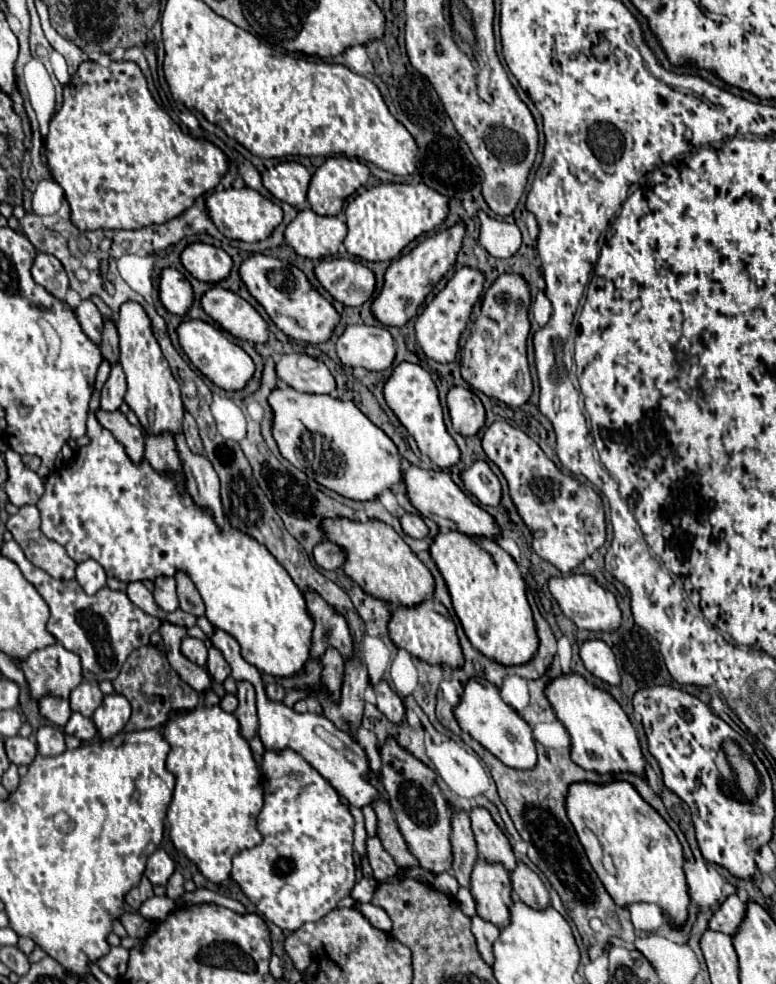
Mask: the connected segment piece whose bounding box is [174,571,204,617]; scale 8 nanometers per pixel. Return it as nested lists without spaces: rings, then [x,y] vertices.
[[[176,571],[176,583],[178,583],[178,599],[180,609],[186,613],[192,613],[196,617],[204,615],[204,601],[200,601],[200,593],[196,585],[192,585],[192,579],[184,571]]]

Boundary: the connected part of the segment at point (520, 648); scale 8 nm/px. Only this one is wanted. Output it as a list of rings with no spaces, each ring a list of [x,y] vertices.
[[[460,531],[438,533],[430,545],[430,557],[446,581],[454,611],[470,643],[502,665],[530,661],[538,649],[538,637],[526,601],[524,579],[514,559],[494,539],[472,537]]]

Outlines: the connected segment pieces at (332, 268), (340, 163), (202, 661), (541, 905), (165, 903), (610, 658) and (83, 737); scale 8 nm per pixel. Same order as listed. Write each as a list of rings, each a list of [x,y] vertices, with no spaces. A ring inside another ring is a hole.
[[[328,259],[314,267],[320,285],[346,307],[358,307],[370,299],[374,291],[374,273],[358,261]]]
[[[348,157],[326,159],[312,175],[308,201],[312,211],[318,215],[338,215],[344,207],[346,197],[366,185],[370,169]]]
[[[184,637],[182,639],[182,653],[196,665],[204,667],[206,665],[206,645],[204,641],[200,639],[194,639],[194,637]]]
[[[518,863],[518,867],[510,873],[510,879],[512,879],[514,897],[518,901],[522,901],[524,905],[528,905],[536,911],[542,911],[542,909],[550,907],[550,895],[548,895],[546,885],[524,863]]]
[[[152,897],[140,907],[140,915],[150,921],[164,921],[174,909],[174,901],[168,897]]]
[[[586,639],[580,645],[580,659],[584,661],[584,667],[598,679],[610,685],[620,683],[620,675],[616,669],[614,653],[602,639]]]
[[[72,713],[72,717],[68,719],[68,723],[64,727],[64,733],[74,735],[80,741],[90,741],[90,739],[96,737],[98,731],[96,731],[92,719],[88,719],[88,717],[80,715],[80,713]]]

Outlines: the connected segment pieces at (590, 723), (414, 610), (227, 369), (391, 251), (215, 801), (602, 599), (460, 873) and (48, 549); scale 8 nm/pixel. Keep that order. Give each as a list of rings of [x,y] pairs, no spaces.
[[[566,673],[550,679],[544,695],[550,701],[558,721],[570,735],[572,761],[576,761],[576,765],[598,773],[644,773],[644,759],[640,753],[636,731],[618,701],[608,691],[588,683],[578,673]]]
[[[426,599],[418,605],[412,607],[392,607],[390,609],[390,619],[388,619],[388,633],[390,639],[396,647],[406,649],[414,657],[426,661],[426,663],[438,663],[438,665],[450,665],[460,667],[462,665],[462,649],[458,645],[458,635],[456,635],[456,625],[446,611],[446,607],[440,601]]]
[[[188,319],[188,321],[182,321],[178,325],[176,333],[178,333],[178,343],[180,343],[182,351],[188,355],[190,363],[200,373],[204,373],[214,385],[218,385],[226,391],[238,391],[252,377],[252,373],[254,373],[252,359],[234,341],[224,337],[222,331],[216,329],[214,325],[204,323],[200,319]]]
[[[382,183],[358,197],[354,197],[346,207],[348,235],[344,239],[346,251],[364,261],[390,261],[394,259],[410,241],[428,233],[444,223],[448,217],[448,197],[428,187],[426,183],[404,185],[404,183]]]
[[[196,707],[184,717],[172,717],[164,727],[170,743],[166,767],[176,777],[174,797],[168,807],[170,839],[206,879],[216,885],[232,881],[232,857],[260,845],[256,813],[264,807],[262,773],[240,731],[234,713],[214,707]]]
[[[566,575],[566,577],[550,577],[548,581],[552,597],[558,601],[560,611],[572,619],[580,629],[588,631],[614,631],[620,625],[620,609],[616,597],[600,587],[592,575]]]
[[[454,813],[452,815],[452,849],[454,849],[454,875],[458,883],[466,889],[470,889],[470,875],[474,869],[474,863],[478,859],[476,839],[470,827],[468,813]]]
[[[34,505],[20,507],[6,523],[14,541],[22,547],[28,561],[56,579],[74,579],[76,561],[72,561],[62,545],[44,537],[40,531],[40,513]]]

